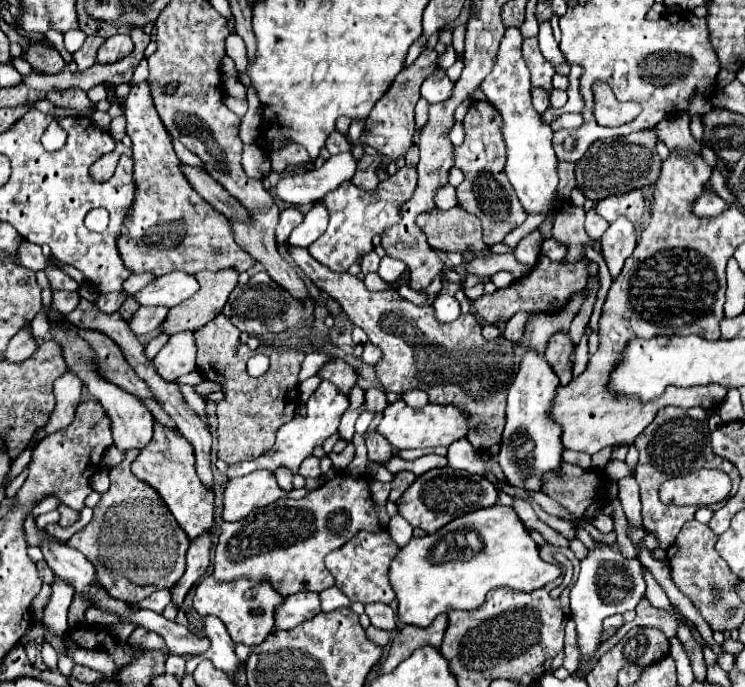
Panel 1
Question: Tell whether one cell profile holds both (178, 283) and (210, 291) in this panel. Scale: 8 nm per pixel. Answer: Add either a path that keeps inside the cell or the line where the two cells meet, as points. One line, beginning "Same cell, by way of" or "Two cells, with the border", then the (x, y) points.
Two cells, with the border (168, 309), (187, 301), (199, 290), (199, 282), (197, 282), (195, 275)

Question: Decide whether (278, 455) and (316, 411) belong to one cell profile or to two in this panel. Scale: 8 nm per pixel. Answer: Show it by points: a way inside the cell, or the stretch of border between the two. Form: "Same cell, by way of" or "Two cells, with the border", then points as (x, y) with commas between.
Same cell, by way of (283, 456), (327, 415)

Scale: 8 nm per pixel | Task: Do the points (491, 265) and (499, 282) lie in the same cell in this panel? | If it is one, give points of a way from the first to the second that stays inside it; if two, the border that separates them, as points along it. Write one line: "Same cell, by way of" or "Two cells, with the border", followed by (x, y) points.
Two cells, with the border (491, 277), (500, 271), (509, 271), (513, 274), (513, 276), (516, 279)

